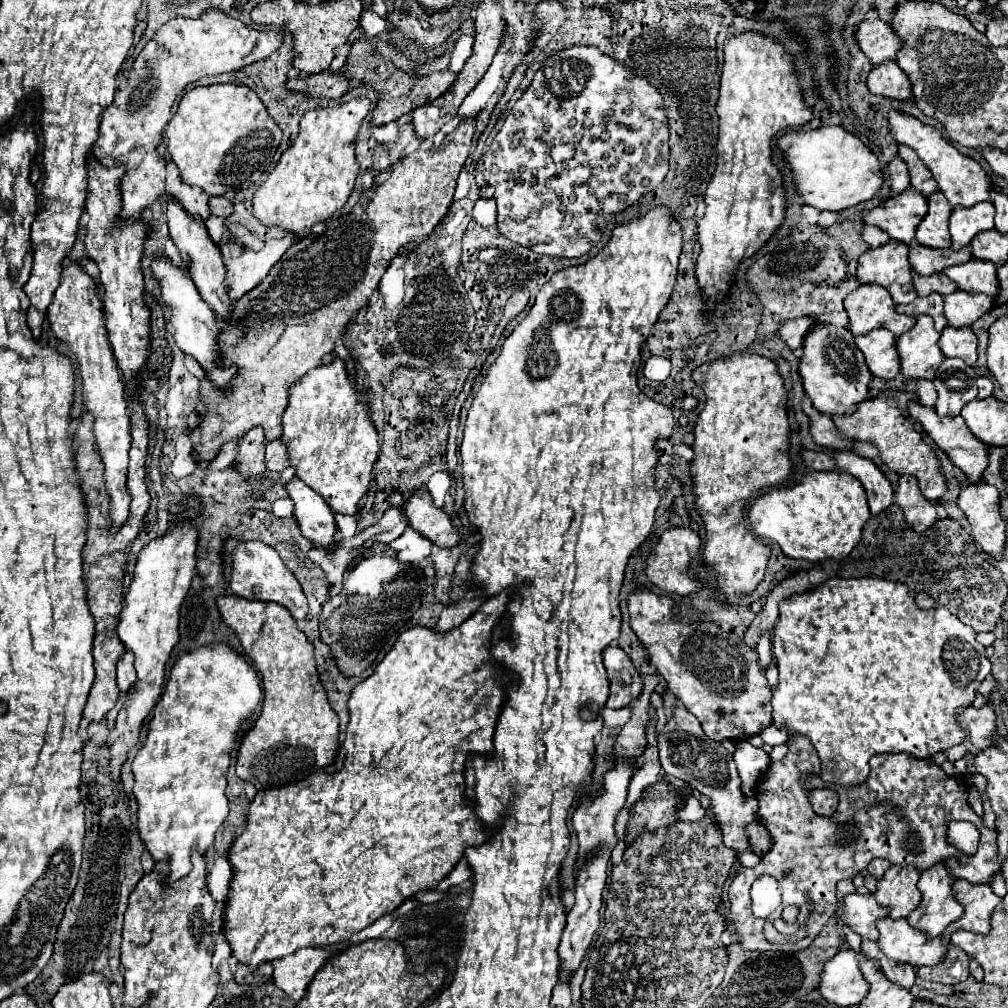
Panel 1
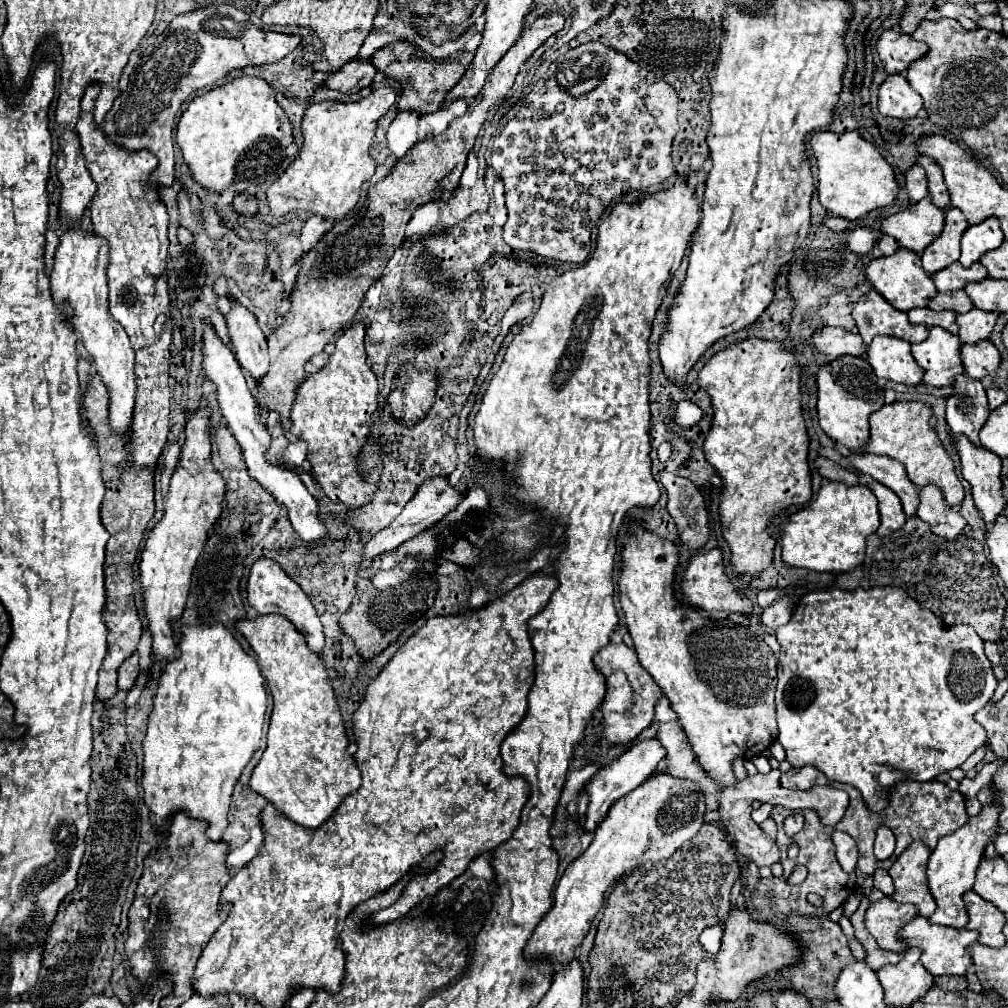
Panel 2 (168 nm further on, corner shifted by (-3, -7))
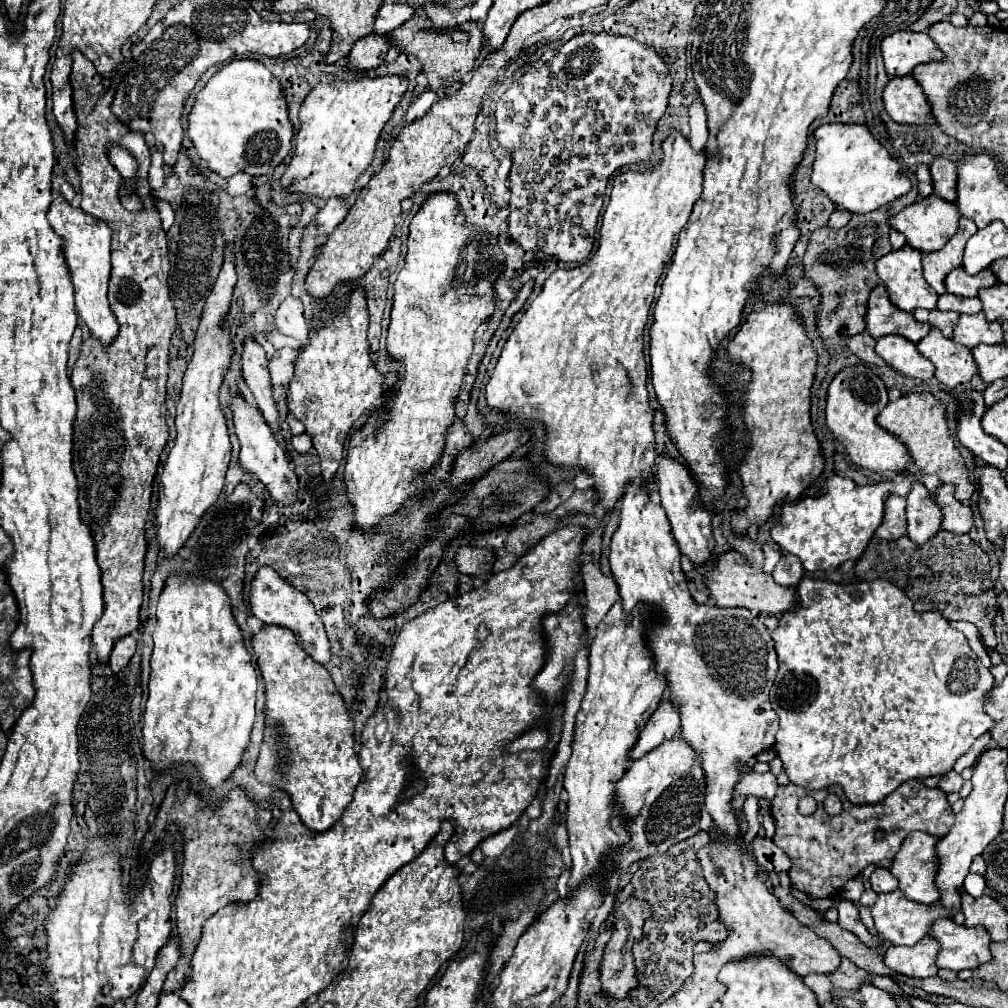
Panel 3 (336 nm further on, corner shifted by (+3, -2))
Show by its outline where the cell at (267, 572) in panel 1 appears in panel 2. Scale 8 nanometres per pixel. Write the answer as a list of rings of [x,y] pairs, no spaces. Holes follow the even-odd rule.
[[[260,557],[254,561],[250,569],[246,593],[248,593],[248,605],[256,609],[256,613],[260,615],[278,613],[278,615],[288,617],[294,623],[294,627],[306,637],[306,643],[310,645],[310,649],[314,653],[320,653],[320,649],[324,647],[324,635],[322,635],[322,623],[316,615],[316,609],[308,601],[306,593],[300,589],[300,585],[296,585],[296,581],[292,581],[276,561],[268,557]]]

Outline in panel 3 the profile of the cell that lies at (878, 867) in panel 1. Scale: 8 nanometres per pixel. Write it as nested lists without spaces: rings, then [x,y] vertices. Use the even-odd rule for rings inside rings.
[[[876,868],[874,874],[870,876],[870,884],[876,894],[894,892],[898,888],[898,880],[894,880],[894,876],[886,868]]]

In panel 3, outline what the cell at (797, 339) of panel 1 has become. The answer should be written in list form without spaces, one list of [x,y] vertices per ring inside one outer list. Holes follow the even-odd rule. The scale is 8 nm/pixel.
[[[864,332],[864,334],[858,334],[858,336],[854,336],[854,338],[850,338],[850,340],[846,340],[848,342],[848,348],[862,360],[862,362],[868,362],[868,364],[876,364],[876,366],[886,366],[886,368],[890,368],[890,364],[886,364],[878,354],[876,354],[876,350],[874,350],[874,344],[876,344],[876,340],[868,334],[868,332]]]

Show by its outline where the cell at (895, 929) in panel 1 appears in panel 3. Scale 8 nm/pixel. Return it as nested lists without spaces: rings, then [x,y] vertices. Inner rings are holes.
[[[940,918],[934,922],[930,936],[934,936],[942,944],[942,950],[936,958],[938,968],[948,968],[956,972],[966,968],[974,970],[992,960],[992,938],[982,926],[966,928],[954,924],[950,918]]]

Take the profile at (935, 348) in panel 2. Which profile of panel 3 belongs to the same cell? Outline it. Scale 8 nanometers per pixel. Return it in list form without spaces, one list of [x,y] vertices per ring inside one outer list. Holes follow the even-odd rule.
[[[932,328],[930,334],[916,344],[916,348],[936,366],[936,378],[950,388],[978,376],[978,366],[974,364],[974,356],[970,356],[972,350],[944,338],[938,328]]]

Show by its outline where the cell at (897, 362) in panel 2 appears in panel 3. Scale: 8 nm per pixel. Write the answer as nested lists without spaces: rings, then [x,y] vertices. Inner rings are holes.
[[[882,336],[876,342],[876,352],[900,374],[928,380],[934,376],[934,364],[926,360],[916,346],[904,336]]]

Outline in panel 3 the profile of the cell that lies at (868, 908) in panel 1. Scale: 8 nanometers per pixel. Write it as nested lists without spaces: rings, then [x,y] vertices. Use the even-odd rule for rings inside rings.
[[[900,890],[888,892],[888,894],[880,894],[876,904],[872,906],[872,918],[874,918],[874,926],[878,930],[878,934],[892,942],[894,946],[904,944],[904,946],[912,946],[916,944],[920,938],[924,938],[930,930],[930,924],[938,918],[948,918],[950,912],[946,912],[946,908],[942,908],[940,902],[934,904],[918,904],[914,900],[908,900]]]

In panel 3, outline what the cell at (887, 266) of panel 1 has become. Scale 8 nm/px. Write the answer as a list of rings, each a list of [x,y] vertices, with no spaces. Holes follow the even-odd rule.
[[[904,246],[882,256],[876,262],[876,272],[886,284],[890,300],[906,310],[914,312],[916,308],[934,310],[938,294],[922,276],[922,252],[912,246]]]

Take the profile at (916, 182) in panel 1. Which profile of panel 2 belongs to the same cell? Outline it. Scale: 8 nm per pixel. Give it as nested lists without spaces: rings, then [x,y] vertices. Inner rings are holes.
[[[920,155],[916,163],[926,171],[928,191],[930,191],[930,197],[932,197],[934,205],[940,207],[940,209],[948,207],[950,205],[950,197],[948,197],[948,189],[946,189],[946,183],[944,183],[940,167],[936,163],[932,163],[932,159],[926,157],[926,155]]]

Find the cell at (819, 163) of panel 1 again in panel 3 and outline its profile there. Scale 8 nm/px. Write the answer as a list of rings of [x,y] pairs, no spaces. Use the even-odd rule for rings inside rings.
[[[828,122],[814,132],[814,138],[816,160],[812,184],[818,186],[838,208],[852,214],[868,214],[910,192],[912,182],[902,172],[902,166],[872,136],[868,126]]]

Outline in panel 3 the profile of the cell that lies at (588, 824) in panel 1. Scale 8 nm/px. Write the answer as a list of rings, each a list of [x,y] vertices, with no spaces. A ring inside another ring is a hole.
[[[670,698],[662,700],[658,710],[652,714],[644,730],[640,732],[640,738],[632,750],[632,760],[642,758],[644,754],[650,752],[650,748],[660,746],[666,738],[672,738],[674,732],[680,728],[680,714],[678,708],[672,704]]]

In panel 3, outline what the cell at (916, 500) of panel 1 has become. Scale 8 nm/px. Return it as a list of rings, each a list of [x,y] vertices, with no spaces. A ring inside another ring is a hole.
[[[944,484],[938,490],[936,504],[944,512],[944,520],[942,520],[944,530],[954,532],[954,534],[968,534],[974,528],[972,508],[954,498],[954,486],[952,484]]]

